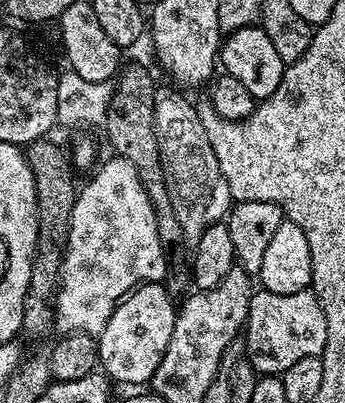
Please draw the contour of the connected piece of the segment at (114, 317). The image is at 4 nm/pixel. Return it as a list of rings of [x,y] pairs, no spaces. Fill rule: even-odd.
[[[145,283],[132,290],[112,312],[106,327],[98,335],[98,365],[113,382],[140,385],[136,387],[144,387],[151,382],[154,371],[158,371],[158,363],[162,363],[162,355],[166,355],[166,347],[170,347],[170,335],[174,335],[178,305],[175,300],[172,302],[171,296],[173,294],[163,284]]]

